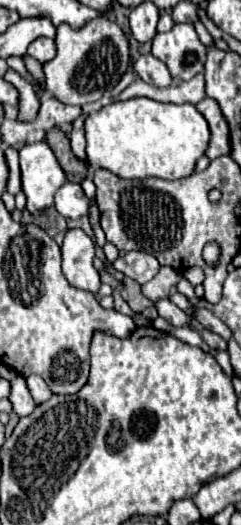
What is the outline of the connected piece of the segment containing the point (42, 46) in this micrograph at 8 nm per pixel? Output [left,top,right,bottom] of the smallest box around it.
[28,38,56,64]

